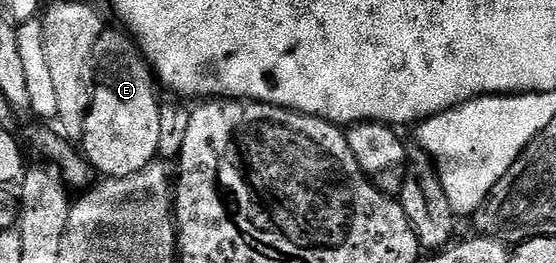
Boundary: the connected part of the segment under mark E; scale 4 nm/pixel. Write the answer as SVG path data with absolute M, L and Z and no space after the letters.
M116 29L102 30L97 41L95 96L91 100L91 108L85 117L85 134L79 143L89 165L98 175L105 178L126 178L132 174L138 174L143 168L154 165L159 158L157 153L159 148L159 112L162 103L157 102L158 87L155 85L155 75L133 35L124 29Z

